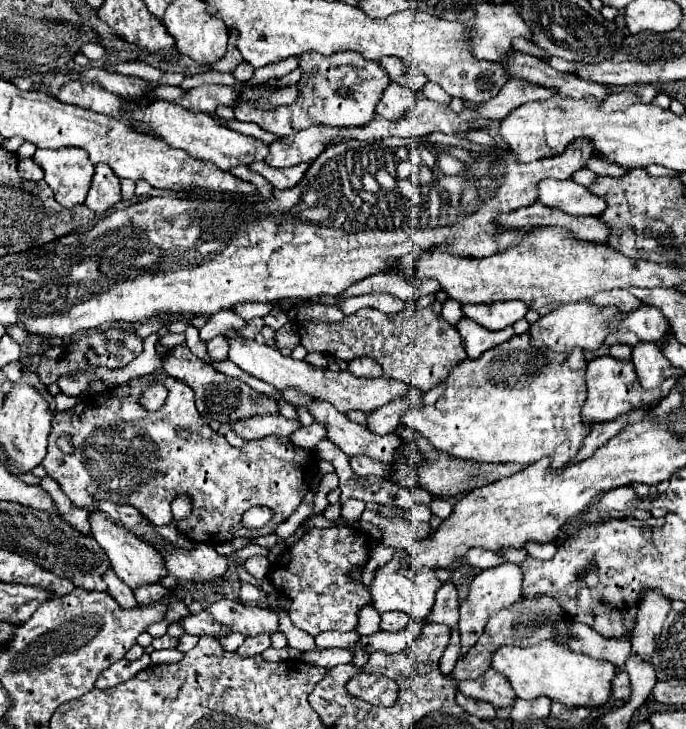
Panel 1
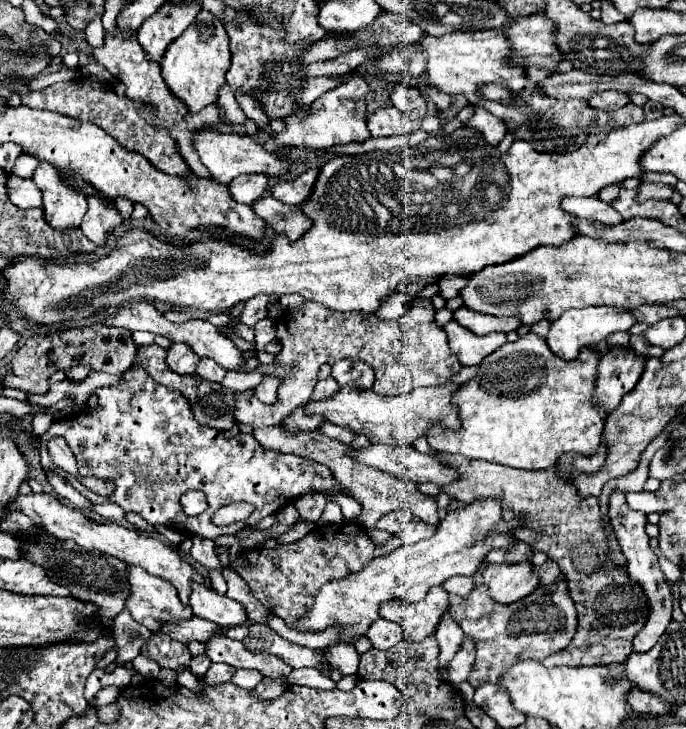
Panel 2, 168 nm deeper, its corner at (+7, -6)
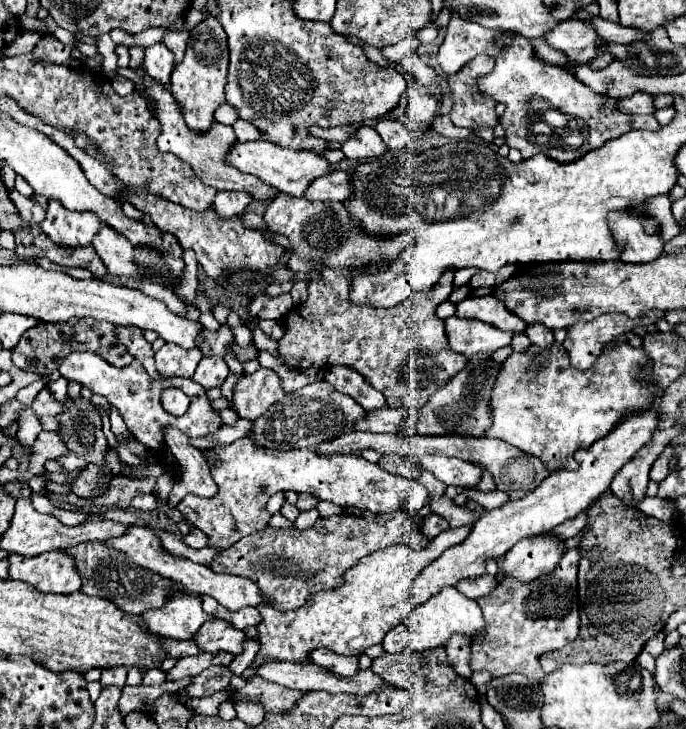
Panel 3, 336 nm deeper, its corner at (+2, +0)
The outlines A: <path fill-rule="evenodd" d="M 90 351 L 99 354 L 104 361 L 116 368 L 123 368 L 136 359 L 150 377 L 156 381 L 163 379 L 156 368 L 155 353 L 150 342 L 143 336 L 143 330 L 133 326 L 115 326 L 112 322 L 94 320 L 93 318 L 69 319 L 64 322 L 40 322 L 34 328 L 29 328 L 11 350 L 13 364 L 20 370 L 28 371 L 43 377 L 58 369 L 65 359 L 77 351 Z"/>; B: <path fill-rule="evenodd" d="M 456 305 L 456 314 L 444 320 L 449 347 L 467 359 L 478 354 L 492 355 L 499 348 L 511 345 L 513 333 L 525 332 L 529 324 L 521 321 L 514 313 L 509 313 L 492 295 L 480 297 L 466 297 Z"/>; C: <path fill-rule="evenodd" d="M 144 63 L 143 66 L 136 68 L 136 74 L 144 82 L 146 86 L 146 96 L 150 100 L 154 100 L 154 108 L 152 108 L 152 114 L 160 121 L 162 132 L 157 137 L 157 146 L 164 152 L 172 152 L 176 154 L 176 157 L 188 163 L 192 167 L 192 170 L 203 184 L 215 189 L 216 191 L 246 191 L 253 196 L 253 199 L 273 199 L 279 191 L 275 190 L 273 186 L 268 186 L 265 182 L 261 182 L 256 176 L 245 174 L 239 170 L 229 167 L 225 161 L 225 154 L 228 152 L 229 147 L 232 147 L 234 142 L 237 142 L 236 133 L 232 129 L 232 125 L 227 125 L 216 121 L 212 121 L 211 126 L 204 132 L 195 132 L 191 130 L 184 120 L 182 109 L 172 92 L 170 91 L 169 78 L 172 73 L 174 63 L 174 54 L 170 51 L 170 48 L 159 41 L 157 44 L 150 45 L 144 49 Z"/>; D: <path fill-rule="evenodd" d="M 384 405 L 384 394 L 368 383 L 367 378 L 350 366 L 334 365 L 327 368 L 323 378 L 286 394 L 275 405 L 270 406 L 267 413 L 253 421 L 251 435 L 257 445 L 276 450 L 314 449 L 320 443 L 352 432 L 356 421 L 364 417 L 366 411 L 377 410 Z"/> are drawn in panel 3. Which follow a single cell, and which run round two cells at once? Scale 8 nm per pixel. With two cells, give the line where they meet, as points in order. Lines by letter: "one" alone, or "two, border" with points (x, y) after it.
A: two, border (116, 326), (114, 328), (116, 336), (134, 358)
B: two, border (455, 315), (479, 319), (503, 331), (512, 333)
C: two, border (142, 67), (154, 78), (167, 86)
D: two, border (323, 377), (339, 391), (349, 394), (367, 410)

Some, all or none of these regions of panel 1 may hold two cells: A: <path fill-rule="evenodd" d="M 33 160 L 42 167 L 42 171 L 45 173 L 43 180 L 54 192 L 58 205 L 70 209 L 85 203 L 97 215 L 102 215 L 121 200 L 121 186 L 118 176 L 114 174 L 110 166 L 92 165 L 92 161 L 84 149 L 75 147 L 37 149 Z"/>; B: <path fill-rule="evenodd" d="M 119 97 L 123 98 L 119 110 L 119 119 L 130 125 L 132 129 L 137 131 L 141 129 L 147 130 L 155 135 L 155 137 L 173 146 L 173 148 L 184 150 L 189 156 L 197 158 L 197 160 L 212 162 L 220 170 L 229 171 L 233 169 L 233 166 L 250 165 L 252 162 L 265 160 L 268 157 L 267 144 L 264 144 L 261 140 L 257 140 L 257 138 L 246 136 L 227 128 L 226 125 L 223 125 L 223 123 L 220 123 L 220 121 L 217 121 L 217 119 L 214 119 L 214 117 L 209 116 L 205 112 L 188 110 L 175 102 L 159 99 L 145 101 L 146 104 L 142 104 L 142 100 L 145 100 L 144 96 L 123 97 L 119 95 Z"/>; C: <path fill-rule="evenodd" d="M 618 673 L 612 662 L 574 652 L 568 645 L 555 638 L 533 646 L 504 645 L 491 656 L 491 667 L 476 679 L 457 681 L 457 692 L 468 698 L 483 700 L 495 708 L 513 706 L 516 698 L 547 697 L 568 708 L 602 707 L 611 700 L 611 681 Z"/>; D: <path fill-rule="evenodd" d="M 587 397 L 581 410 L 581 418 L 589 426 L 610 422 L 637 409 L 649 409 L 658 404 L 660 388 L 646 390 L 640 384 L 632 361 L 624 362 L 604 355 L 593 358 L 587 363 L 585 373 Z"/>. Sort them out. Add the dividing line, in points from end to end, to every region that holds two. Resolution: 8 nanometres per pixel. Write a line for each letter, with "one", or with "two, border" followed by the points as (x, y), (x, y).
A: two, border (95, 165), (90, 184), (85, 202)
B: one
C: two, border (490, 667), (493, 667), (506, 679), (517, 697)
D: one

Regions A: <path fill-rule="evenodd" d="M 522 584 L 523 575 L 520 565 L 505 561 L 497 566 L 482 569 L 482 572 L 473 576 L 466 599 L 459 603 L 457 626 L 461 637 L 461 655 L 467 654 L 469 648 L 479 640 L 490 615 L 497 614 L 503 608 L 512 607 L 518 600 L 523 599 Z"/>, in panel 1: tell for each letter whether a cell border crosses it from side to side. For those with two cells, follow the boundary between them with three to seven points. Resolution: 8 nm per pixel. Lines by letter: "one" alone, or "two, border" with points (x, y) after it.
A: one

